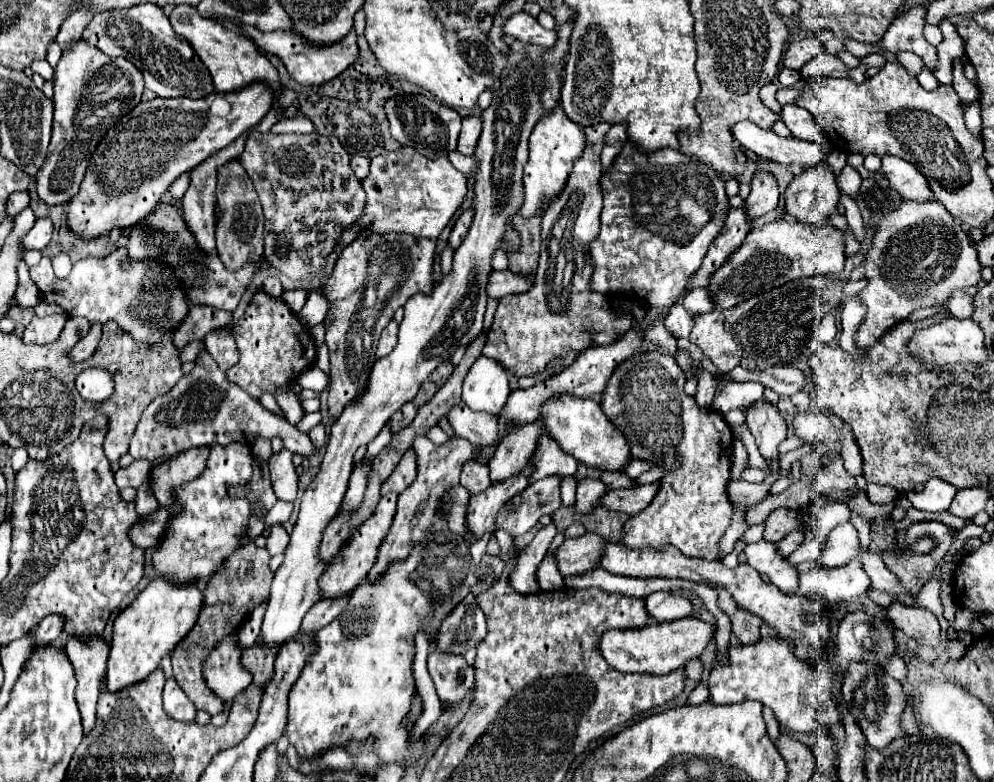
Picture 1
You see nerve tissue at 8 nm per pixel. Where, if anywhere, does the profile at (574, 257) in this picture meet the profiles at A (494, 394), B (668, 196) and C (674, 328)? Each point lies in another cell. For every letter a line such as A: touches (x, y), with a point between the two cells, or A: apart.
A: touches (497, 361)
B: touches (596, 237)
C: apart

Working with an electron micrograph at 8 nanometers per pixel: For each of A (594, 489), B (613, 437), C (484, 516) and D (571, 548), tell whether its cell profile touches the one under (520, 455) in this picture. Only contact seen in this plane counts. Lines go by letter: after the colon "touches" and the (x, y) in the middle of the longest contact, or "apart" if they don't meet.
A: apart
B: touches (541, 424)
C: touches (512, 477)
D: apart

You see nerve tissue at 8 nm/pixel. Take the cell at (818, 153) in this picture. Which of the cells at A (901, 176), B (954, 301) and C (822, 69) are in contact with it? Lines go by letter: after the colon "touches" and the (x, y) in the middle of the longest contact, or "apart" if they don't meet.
A: apart
B: apart
C: apart

